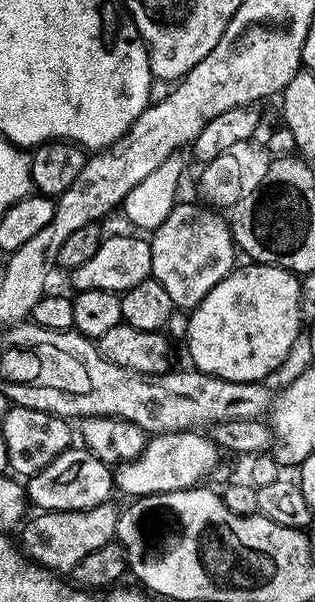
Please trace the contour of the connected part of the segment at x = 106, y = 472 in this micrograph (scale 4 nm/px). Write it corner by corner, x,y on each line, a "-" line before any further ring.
72,445
56,461
44,465
40,473
29,476
25,480
26,498
31,504
44,511
83,511
107,502
111,498
110,491
115,490
114,476
111,468
100,461
91,451
81,445

